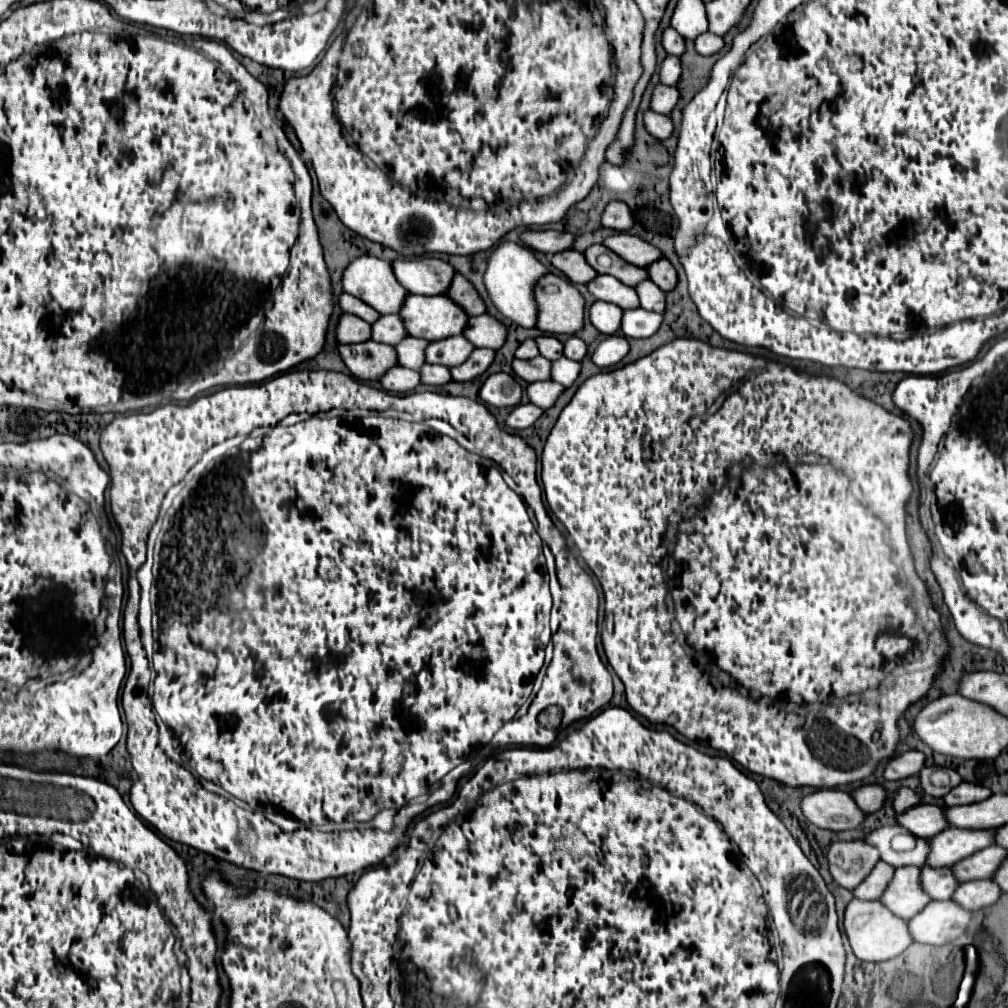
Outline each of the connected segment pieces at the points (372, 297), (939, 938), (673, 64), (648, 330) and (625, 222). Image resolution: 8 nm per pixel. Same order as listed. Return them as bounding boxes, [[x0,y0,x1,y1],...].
[[343,255,405,315],[909,899,973,945],[661,57,681,85],[621,309,663,337],[603,201,633,231]]

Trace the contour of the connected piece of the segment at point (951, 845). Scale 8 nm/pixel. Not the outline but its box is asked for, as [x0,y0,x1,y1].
[927,827,995,867]

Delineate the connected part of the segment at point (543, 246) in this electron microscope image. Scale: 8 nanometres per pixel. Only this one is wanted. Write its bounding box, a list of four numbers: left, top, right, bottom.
[521,231,575,253]

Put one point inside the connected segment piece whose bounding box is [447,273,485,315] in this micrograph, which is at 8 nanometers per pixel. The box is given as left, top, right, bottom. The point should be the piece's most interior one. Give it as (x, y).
(461, 291)

